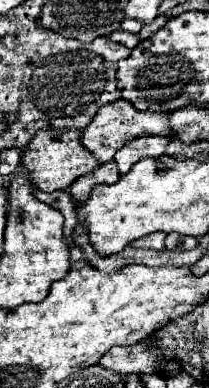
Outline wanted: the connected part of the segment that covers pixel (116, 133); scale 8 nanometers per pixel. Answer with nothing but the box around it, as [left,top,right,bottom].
[81,101,173,163]

